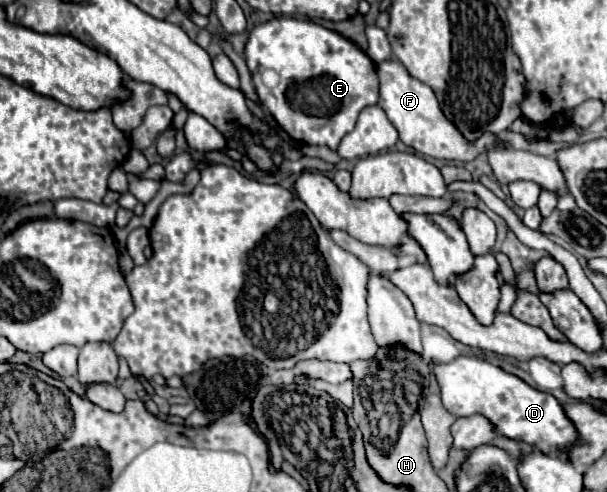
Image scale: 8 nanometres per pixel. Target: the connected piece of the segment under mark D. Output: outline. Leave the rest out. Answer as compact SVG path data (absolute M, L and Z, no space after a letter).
M466 355L456 357L450 363L432 361L430 365L440 387L442 405L452 415L460 417L482 413L498 427L500 435L510 439L522 439L534 449L548 455L556 455L560 449L566 449L572 441L576 441L576 429L566 417L560 401L556 401L550 393L532 389L516 375L510 375L484 359L474 359Z

